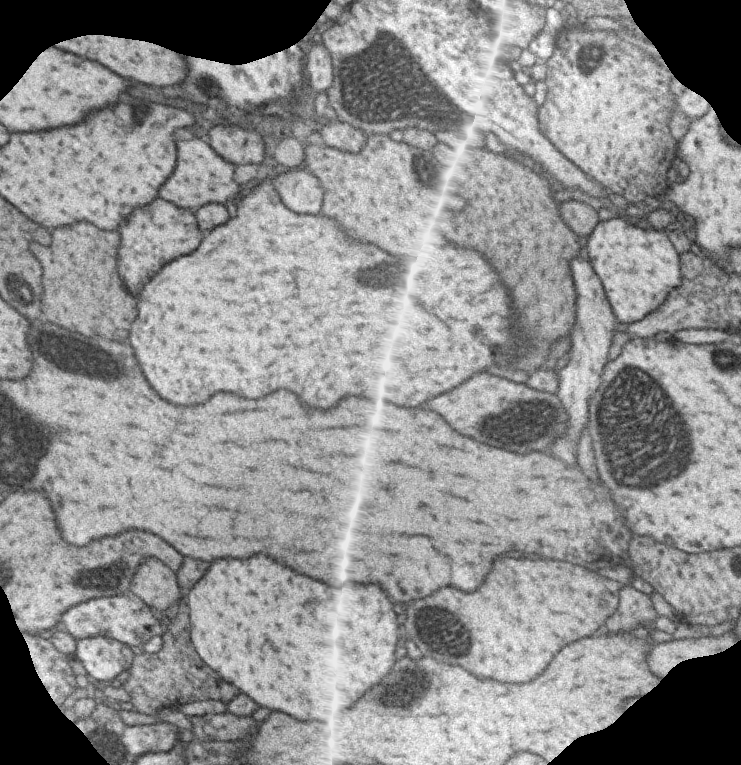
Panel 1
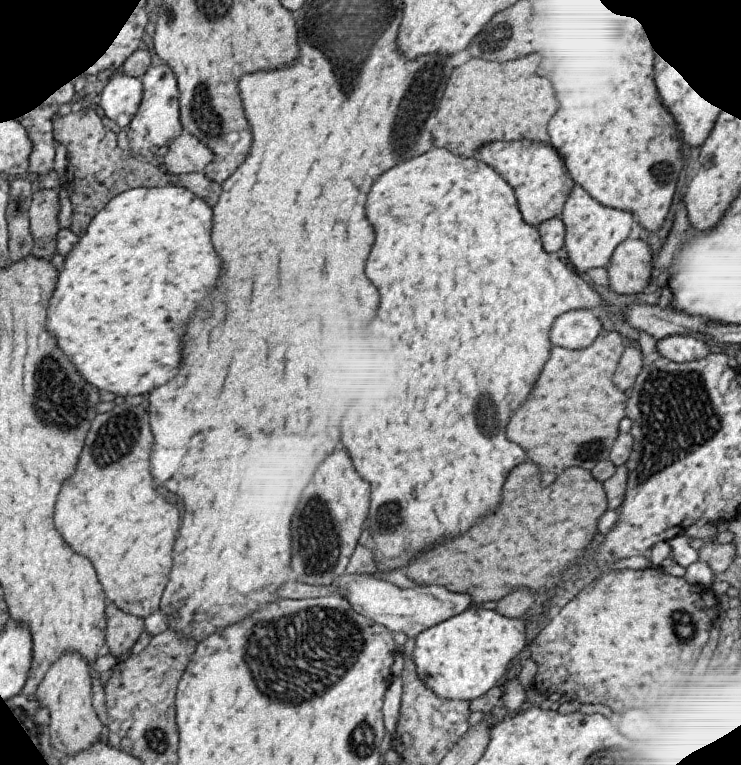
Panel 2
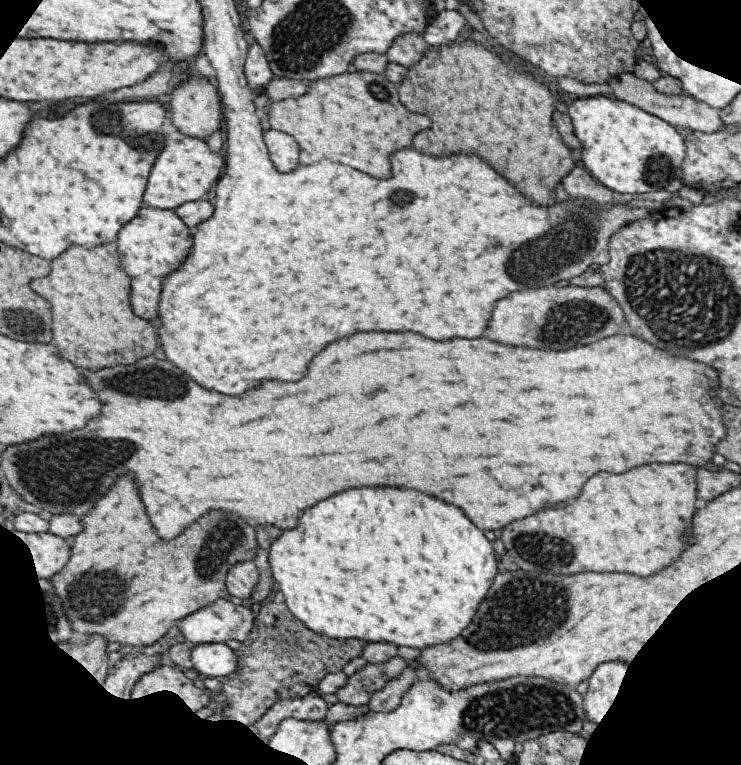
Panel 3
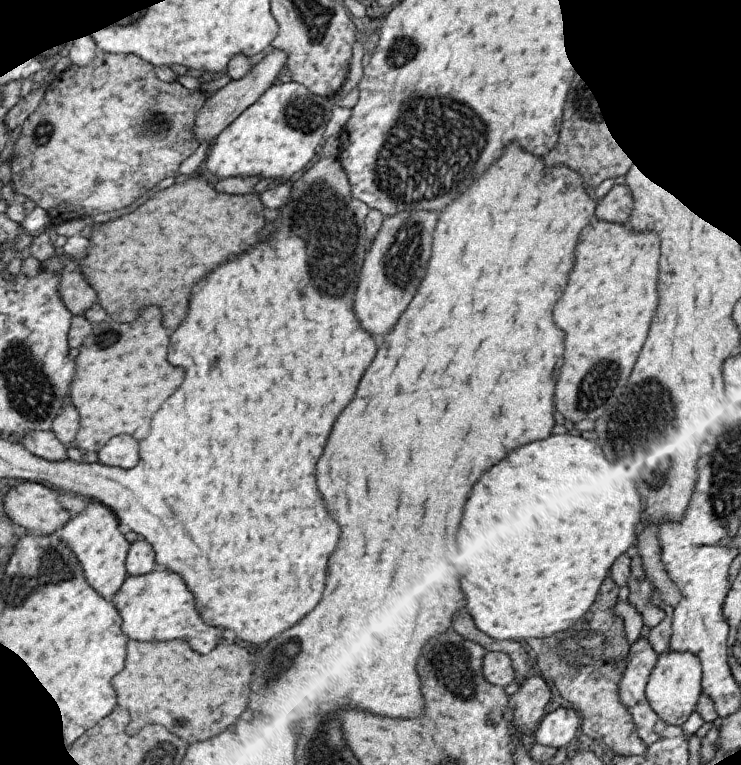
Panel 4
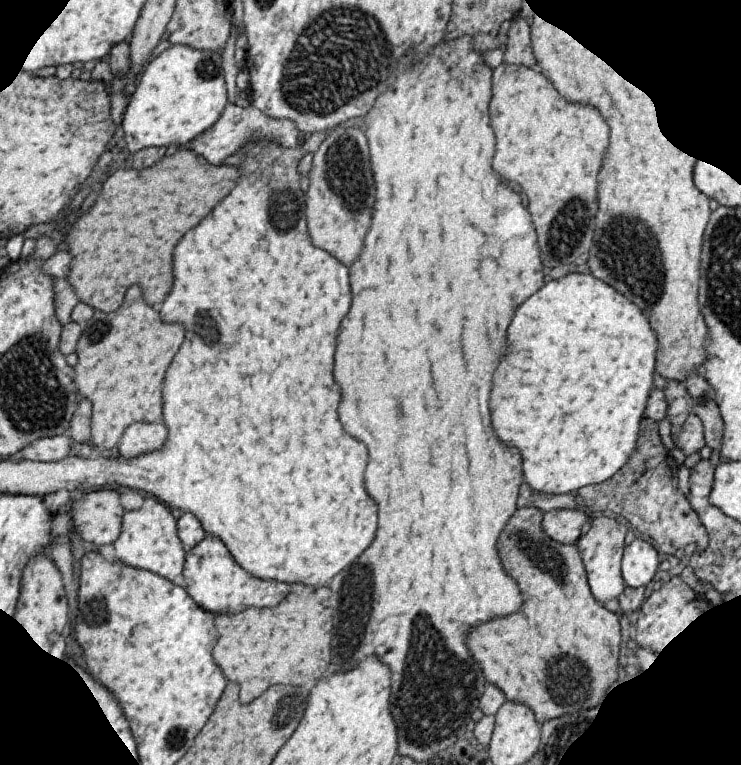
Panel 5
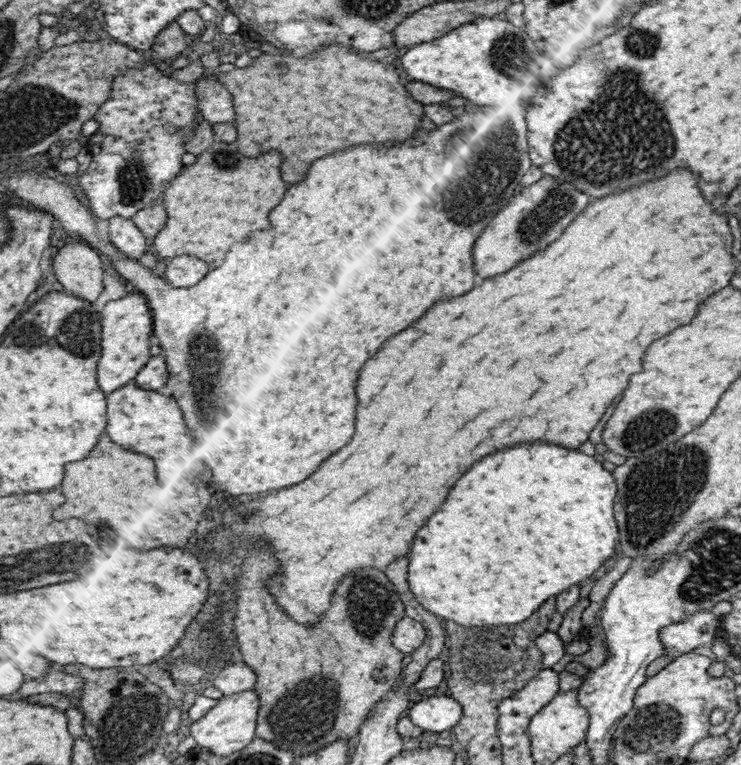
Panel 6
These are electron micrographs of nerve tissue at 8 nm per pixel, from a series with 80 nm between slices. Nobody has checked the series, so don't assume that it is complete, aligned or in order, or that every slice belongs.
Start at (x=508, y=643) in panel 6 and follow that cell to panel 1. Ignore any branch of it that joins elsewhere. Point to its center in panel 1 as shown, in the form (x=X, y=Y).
(x=175, y=674)

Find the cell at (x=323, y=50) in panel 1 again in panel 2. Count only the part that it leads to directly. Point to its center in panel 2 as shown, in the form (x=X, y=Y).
(x=677, y=348)

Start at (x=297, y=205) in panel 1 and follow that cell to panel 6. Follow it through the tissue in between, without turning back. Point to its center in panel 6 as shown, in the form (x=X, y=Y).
(x=184, y=272)

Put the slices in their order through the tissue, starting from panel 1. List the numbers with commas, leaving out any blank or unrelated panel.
1, 2, 5, 3, 4, 6

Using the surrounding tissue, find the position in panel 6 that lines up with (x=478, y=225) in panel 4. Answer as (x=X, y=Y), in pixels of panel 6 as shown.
(x=618, y=235)

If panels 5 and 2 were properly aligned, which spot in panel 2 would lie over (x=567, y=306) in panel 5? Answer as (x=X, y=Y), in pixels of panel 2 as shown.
(x=136, y=366)

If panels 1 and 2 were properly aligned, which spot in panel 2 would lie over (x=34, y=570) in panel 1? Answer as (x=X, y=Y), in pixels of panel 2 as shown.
(x=210, y=35)

